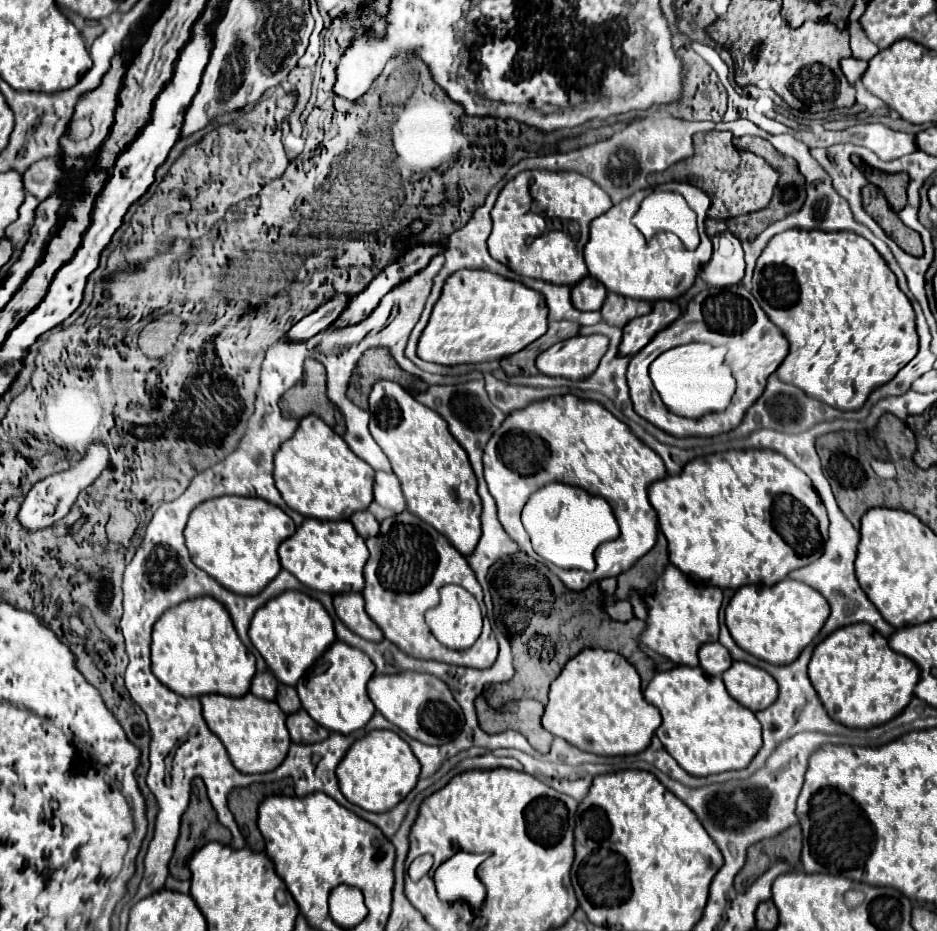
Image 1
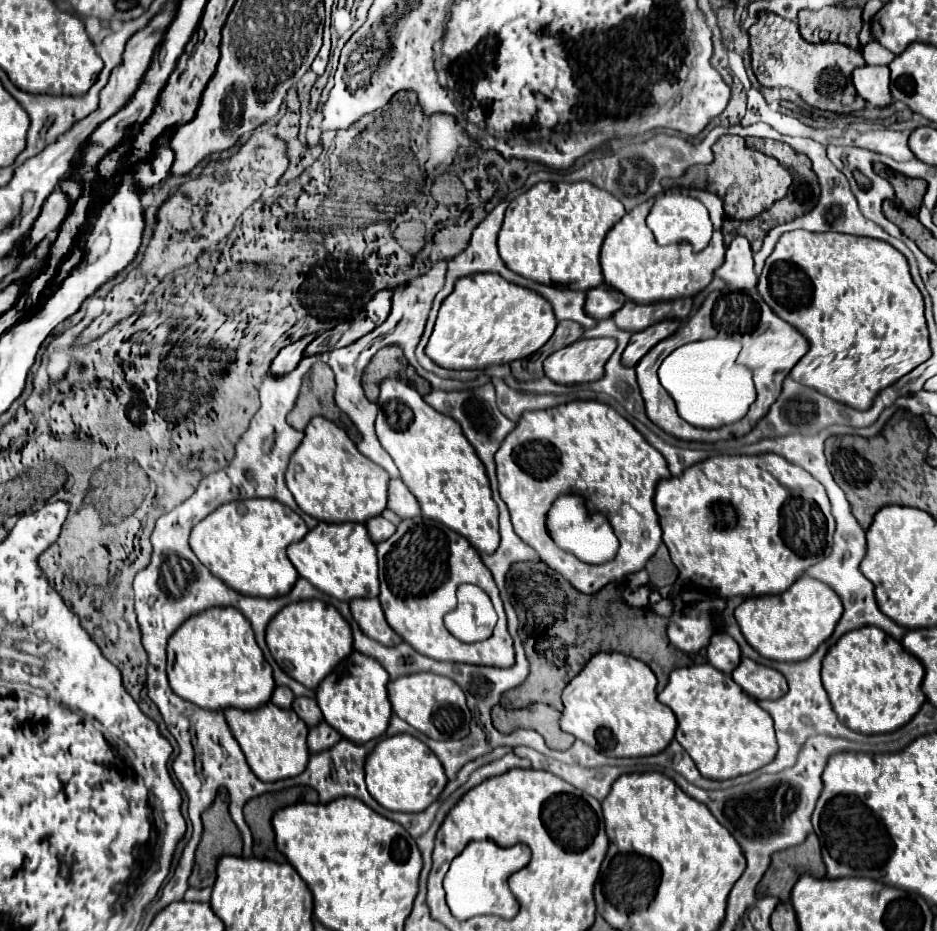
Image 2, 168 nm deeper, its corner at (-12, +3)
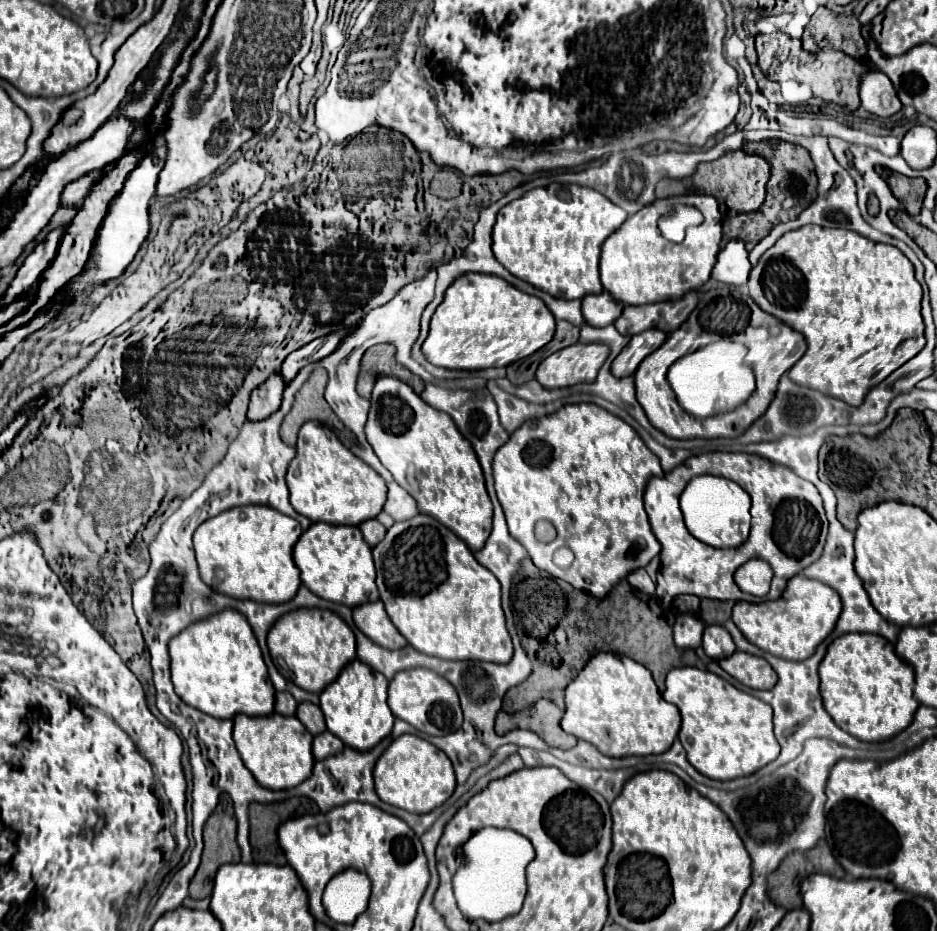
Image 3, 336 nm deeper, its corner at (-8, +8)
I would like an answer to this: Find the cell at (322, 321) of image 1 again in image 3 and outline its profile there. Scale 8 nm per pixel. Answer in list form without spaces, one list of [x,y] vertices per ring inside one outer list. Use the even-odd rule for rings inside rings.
[[[281,372],[271,374],[263,384],[259,384],[251,392],[251,406],[249,406],[247,418],[261,420],[261,416],[269,416],[269,412],[275,412],[281,406],[283,388],[285,388],[285,382]]]

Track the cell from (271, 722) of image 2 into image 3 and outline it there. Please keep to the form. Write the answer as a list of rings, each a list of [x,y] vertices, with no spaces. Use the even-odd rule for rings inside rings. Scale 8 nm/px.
[[[277,712],[269,716],[237,716],[233,718],[233,738],[241,760],[265,788],[293,788],[311,774],[315,762],[311,754],[313,736],[305,730],[297,716],[281,716]]]

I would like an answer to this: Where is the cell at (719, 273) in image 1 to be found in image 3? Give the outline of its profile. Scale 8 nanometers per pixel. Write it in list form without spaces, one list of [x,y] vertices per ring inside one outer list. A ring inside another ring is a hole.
[[[731,240],[717,256],[717,264],[713,268],[713,278],[725,284],[747,284],[751,272],[749,252],[741,240]]]

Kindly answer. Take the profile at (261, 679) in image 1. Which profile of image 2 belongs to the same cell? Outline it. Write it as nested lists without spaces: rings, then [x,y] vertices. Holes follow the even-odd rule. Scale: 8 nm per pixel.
[[[275,687],[273,691],[273,697],[271,697],[271,703],[281,707],[281,709],[291,709],[291,703],[293,703],[295,695],[289,687]]]

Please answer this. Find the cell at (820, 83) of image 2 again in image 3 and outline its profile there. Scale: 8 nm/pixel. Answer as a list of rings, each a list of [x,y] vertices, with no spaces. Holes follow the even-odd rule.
[[[783,32],[757,34],[755,48],[759,56],[759,68],[769,80],[797,80],[809,84],[813,96],[825,102],[835,102],[847,110],[859,108],[859,76],[865,72],[865,64],[851,58],[849,54],[841,50],[817,50],[815,54],[805,52],[797,38],[791,38]]]

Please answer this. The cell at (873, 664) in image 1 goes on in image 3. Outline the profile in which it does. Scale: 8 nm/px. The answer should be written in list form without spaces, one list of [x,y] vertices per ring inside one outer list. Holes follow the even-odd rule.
[[[843,634],[833,640],[827,648],[825,658],[819,664],[819,678],[825,710],[841,730],[857,736],[859,740],[881,742],[895,736],[909,726],[909,720],[913,720],[913,712],[919,708],[919,702],[913,696],[913,668],[901,656],[895,654],[895,648],[889,640],[877,634]]]

